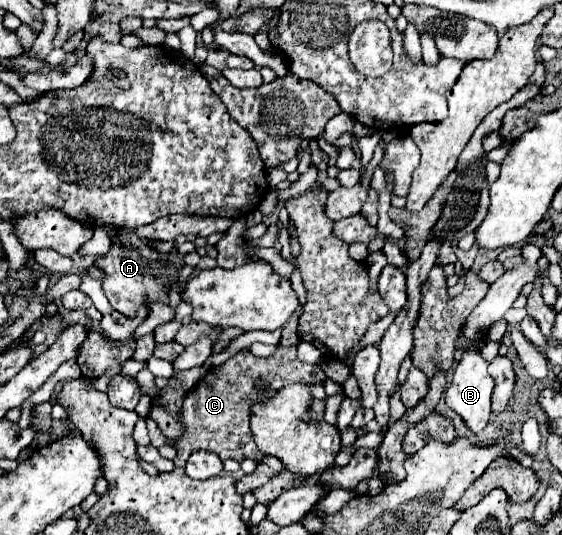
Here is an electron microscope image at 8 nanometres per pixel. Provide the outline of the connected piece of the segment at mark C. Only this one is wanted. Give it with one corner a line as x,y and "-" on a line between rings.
279,346
277,356
269,358
257,358
249,352
249,348
239,350
233,358
225,360
221,366
211,368
205,378
185,396
183,404
183,422
185,422
185,434
181,440
175,442
177,458
173,460
175,466
183,468
189,454
193,450
211,450
221,460
233,458
251,458
261,460
261,452
257,452
257,446
253,444
253,434
249,432
249,408
255,400
267,400
273,396
281,386
293,384
293,382
305,382
305,384
317,384
323,382
327,376
321,370
319,364
307,364
297,360
295,356
285,354
285,348

